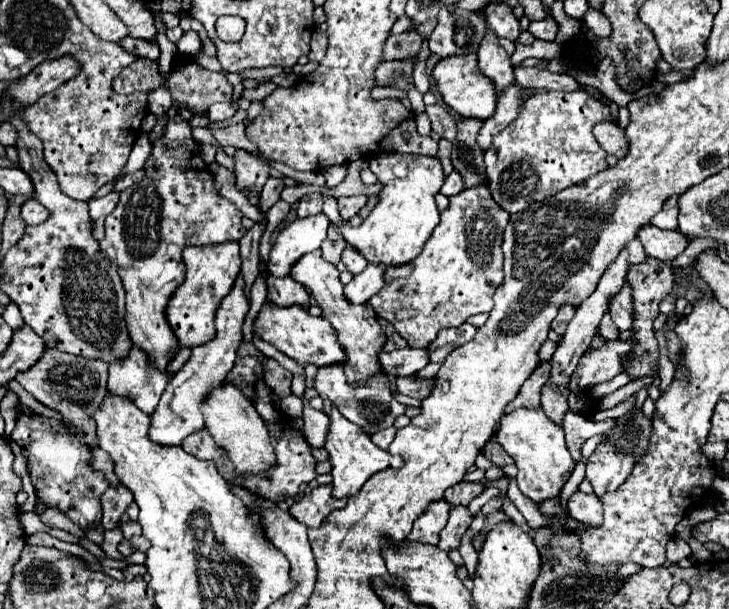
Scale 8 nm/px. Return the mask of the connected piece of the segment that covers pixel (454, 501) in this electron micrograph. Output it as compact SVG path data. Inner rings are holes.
M460 482L452 488L446 490L444 500L454 508L454 506L468 506L478 494L482 494L484 486L480 482Z

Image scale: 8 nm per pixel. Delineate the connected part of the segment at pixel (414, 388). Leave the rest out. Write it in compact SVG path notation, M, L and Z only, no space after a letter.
M402 378L402 382L398 382L400 394L406 394L406 396L412 396L412 398L418 398L418 400L424 400L432 392L432 388L434 388L434 384L420 386L420 382L414 380L414 378Z

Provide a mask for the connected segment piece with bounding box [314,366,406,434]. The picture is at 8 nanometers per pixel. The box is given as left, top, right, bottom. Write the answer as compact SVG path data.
M324 366L324 370L318 370L316 376L316 384L314 388L318 390L320 398L324 403L323 412L329 416L332 404L338 408L338 412L348 418L354 424L360 424L366 432L374 434L378 430L386 430L394 424L394 420L398 416L402 416L406 412L406 406L400 404L388 388L388 378L386 374L376 374L370 378L368 386L360 386L360 388L352 388L346 384L346 376L344 376L344 368L342 366Z

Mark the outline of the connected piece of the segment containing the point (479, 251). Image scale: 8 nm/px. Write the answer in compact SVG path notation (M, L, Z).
M488 186L468 188L452 196L450 206L440 214L440 224L430 234L424 250L416 256L416 260L408 262L408 266L386 268L382 290L366 304L374 308L378 318L388 320L412 348L428 348L442 328L458 328L470 316L490 312L494 306L492 296L502 284L502 236L508 220L510 214L506 210L500 210L500 206L492 202Z

